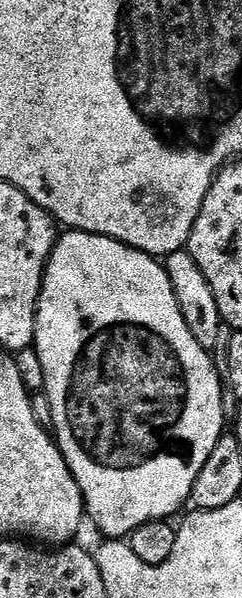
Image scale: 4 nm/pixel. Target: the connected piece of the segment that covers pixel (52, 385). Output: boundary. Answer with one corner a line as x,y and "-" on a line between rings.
67,231
56,240
55,250
51,253
51,258
47,264
47,270
43,276
43,290
39,296
39,311
37,313
37,327
35,328
35,344
33,353
39,356
39,369
43,372
43,385
47,388
47,401
51,404
51,421
55,424
53,428
53,436
59,446
59,450
63,452
63,457
67,460
67,465
71,469
71,474
75,476
75,482
79,484
79,489
83,493
83,504
86,512
93,520
99,524
99,529
107,539
127,539
131,534
136,533
142,525
148,525
151,521
167,521
178,511
184,504
190,502
193,485
197,483
197,477
201,475
201,471
205,467
205,463
209,463
209,455
213,455
213,447
217,447
217,443
223,438
225,426
223,426
223,393
225,397
225,381
215,370
215,365
211,362
212,354
208,350
201,347
201,343
197,343
197,339
193,339
193,331
189,331
189,323
185,323
185,315
181,313
181,307
177,301
177,295
173,291
173,283
169,279
166,268
156,258
149,253
143,253
140,249
130,249
127,245
122,245
120,241
115,241
111,237
102,237
96,233
80,233
78,231

